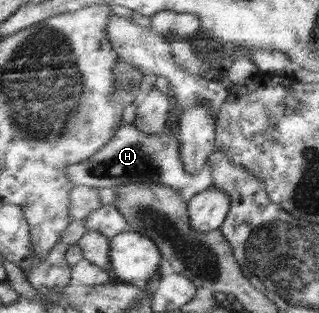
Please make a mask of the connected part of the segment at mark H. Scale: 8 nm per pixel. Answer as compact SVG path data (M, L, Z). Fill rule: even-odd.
M130 122L123 124L115 137L106 143L97 153L79 163L71 164L66 171L75 185L86 185L87 187L109 187L116 188L125 184L165 184L177 191L195 188L195 193L200 194L208 190L213 183L212 165L208 165L204 171L197 175L191 175L185 171L180 150L180 139L175 129L167 129L166 133L149 135L141 131L137 124Z

